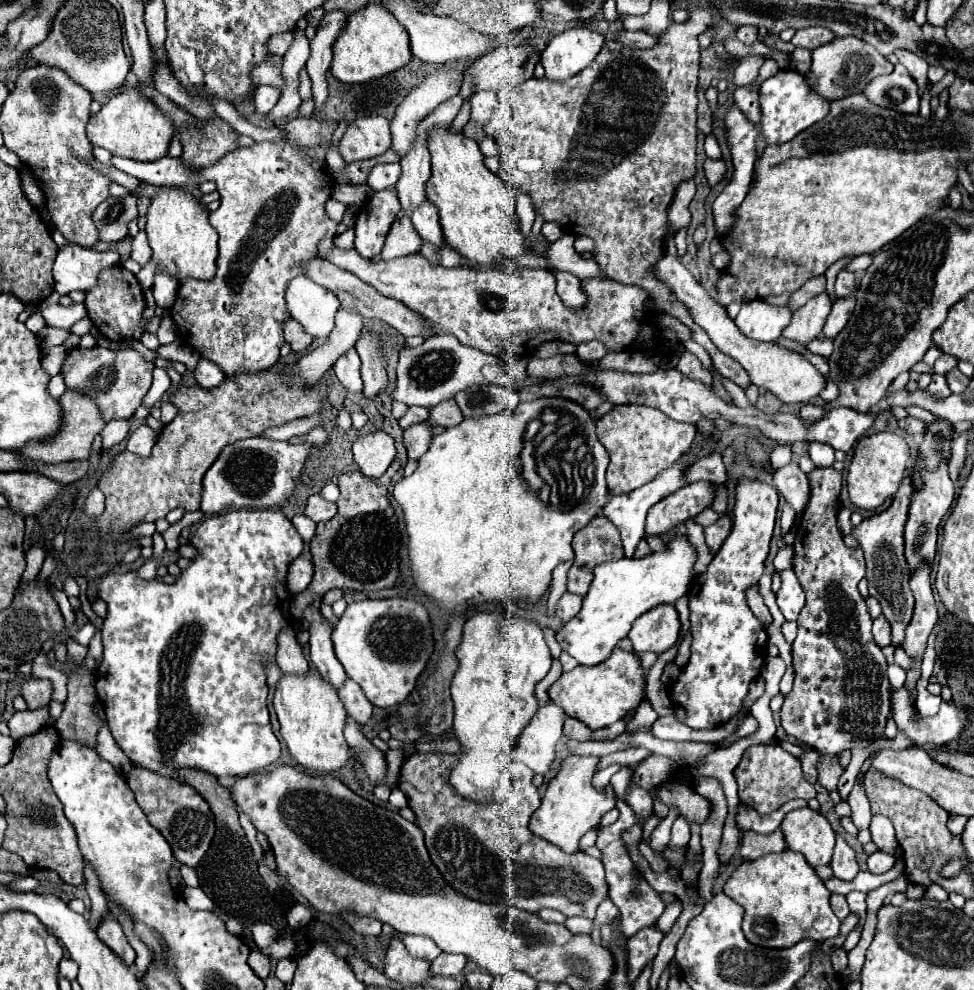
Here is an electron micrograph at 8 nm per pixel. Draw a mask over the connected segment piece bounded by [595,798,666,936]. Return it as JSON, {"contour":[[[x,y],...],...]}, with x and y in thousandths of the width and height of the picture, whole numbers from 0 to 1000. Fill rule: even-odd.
{"contour":[[[632,806],[632,816],[636,818],[636,827],[627,832],[627,834],[619,835],[613,834],[614,848],[612,848],[612,855],[614,859],[618,861],[618,873],[620,873],[620,879],[622,879],[622,891],[624,891],[624,905],[628,907],[628,911],[634,915],[637,919],[637,939],[643,943],[643,945],[651,945],[657,937],[663,937],[663,935],[669,935],[676,931],[678,923],[682,921],[684,913],[680,911],[678,903],[671,901],[671,897],[653,881],[653,875],[649,873],[647,869],[647,863],[645,863],[645,857],[639,848],[639,840],[645,838],[647,834],[651,834],[655,828],[653,828],[653,822],[649,820],[649,816],[645,816],[645,812],[641,812],[641,808]]]}

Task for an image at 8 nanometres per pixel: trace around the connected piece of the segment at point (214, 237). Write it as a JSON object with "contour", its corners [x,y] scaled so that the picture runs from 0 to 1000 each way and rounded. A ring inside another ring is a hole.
{"contour":[[[164,190],[152,210],[150,234],[156,259],[152,267],[148,267],[148,271],[142,275],[142,283],[148,293],[156,289],[160,275],[168,275],[172,279],[179,279],[181,283],[218,283],[222,279],[224,234],[216,228],[214,214],[193,194],[185,190]]]}

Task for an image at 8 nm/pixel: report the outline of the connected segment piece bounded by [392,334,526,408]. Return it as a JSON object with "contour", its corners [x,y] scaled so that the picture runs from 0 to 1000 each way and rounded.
{"contour":[[[452,337],[452,339],[441,339],[429,352],[415,352],[411,356],[409,392],[402,396],[402,402],[419,410],[427,408],[427,410],[446,412],[454,404],[466,402],[466,398],[470,398],[472,394],[485,388],[513,388],[526,394],[534,394],[536,390],[540,390],[538,386],[526,384],[520,378],[520,374],[513,368],[509,368],[509,360],[474,349],[464,337]]]}

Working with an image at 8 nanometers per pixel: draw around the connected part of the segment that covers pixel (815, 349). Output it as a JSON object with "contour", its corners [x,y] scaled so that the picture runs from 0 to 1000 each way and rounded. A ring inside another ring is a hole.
{"contour":[[[840,339],[840,341],[838,341],[838,343],[834,343],[834,345],[832,345],[828,352],[832,354],[834,358],[842,358],[842,360],[850,362],[850,360],[854,358],[854,343]]]}

